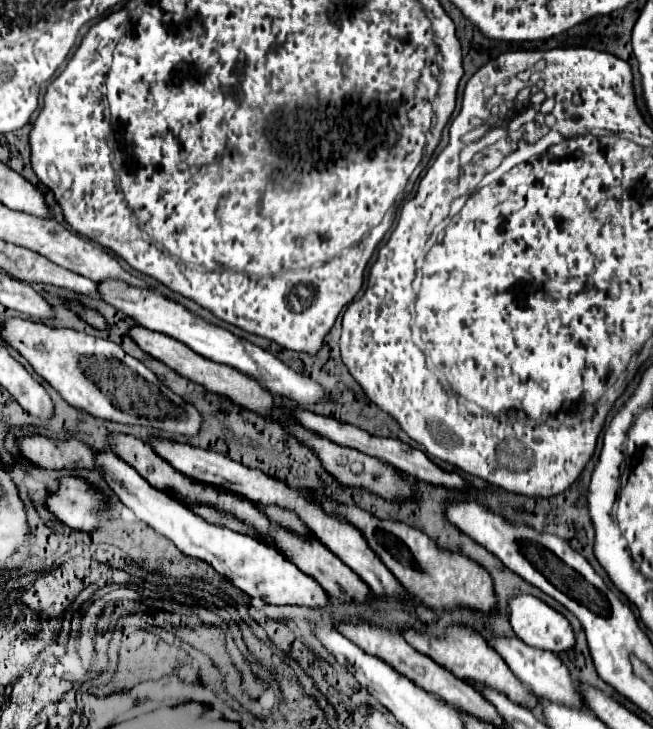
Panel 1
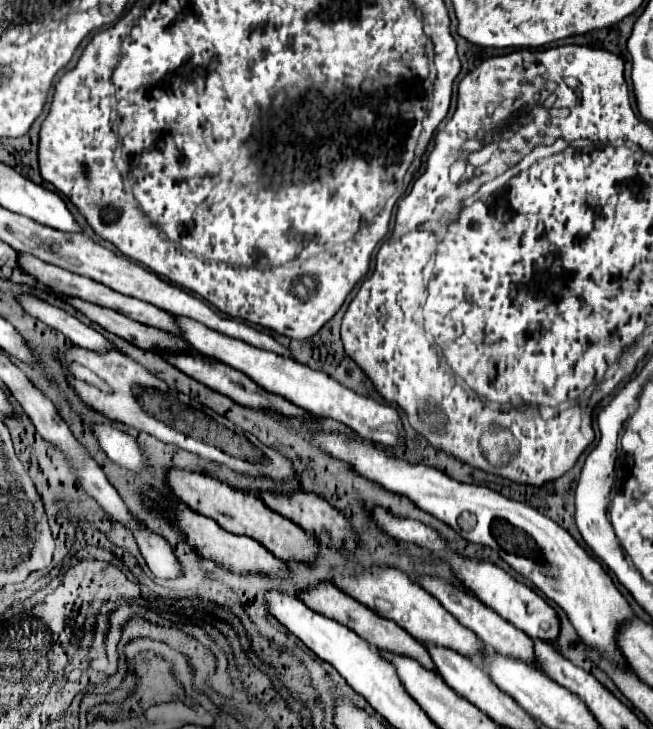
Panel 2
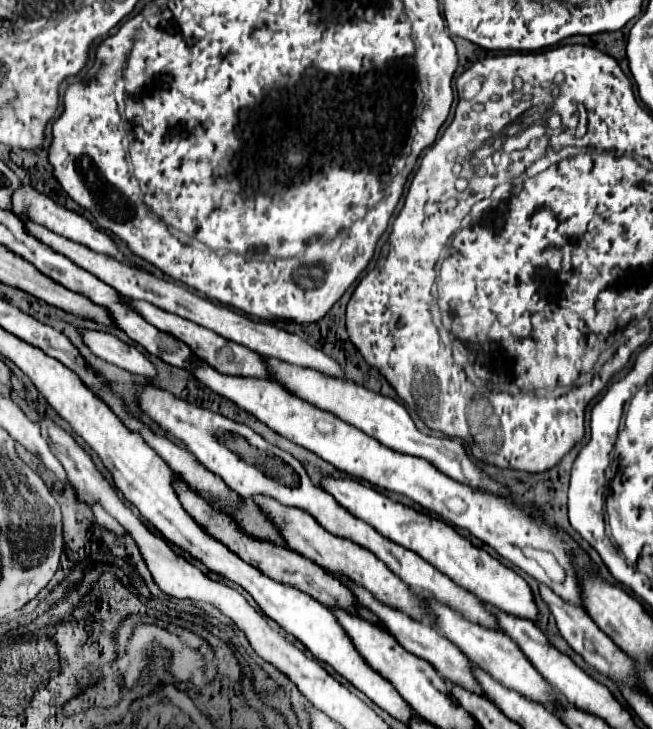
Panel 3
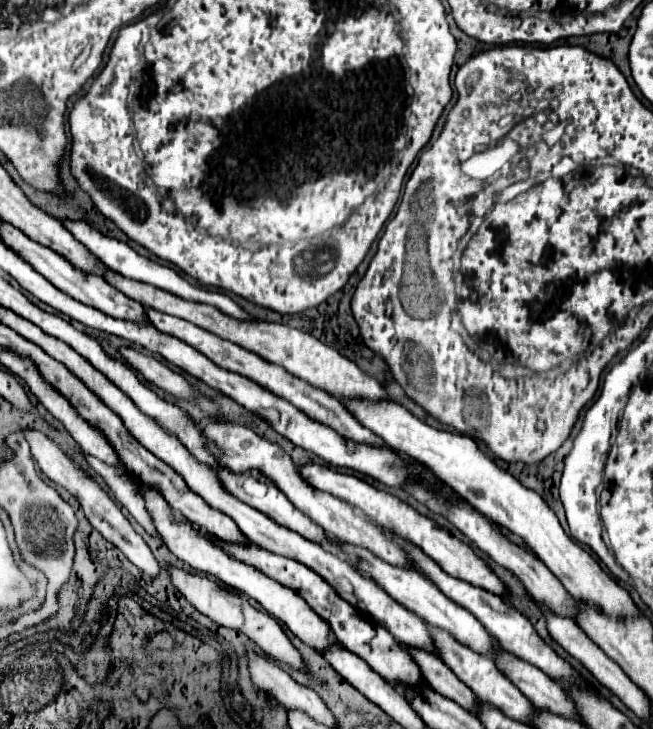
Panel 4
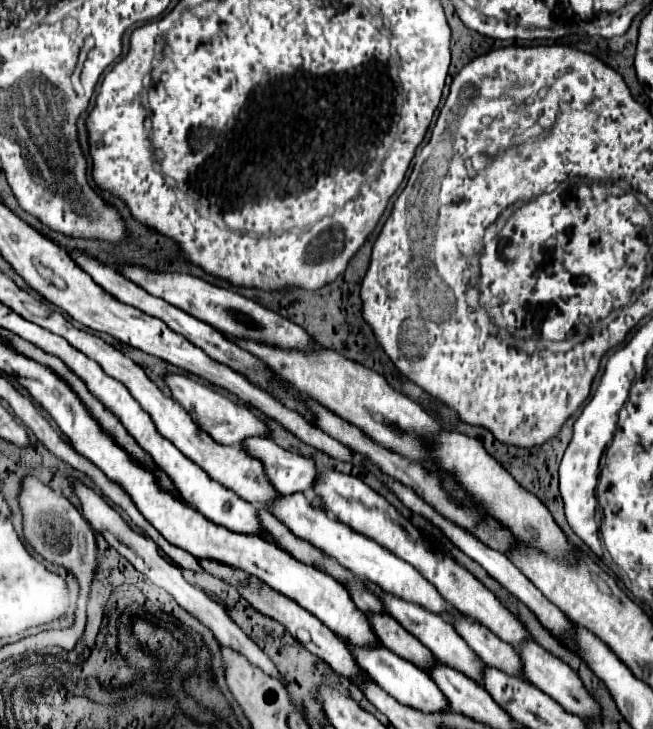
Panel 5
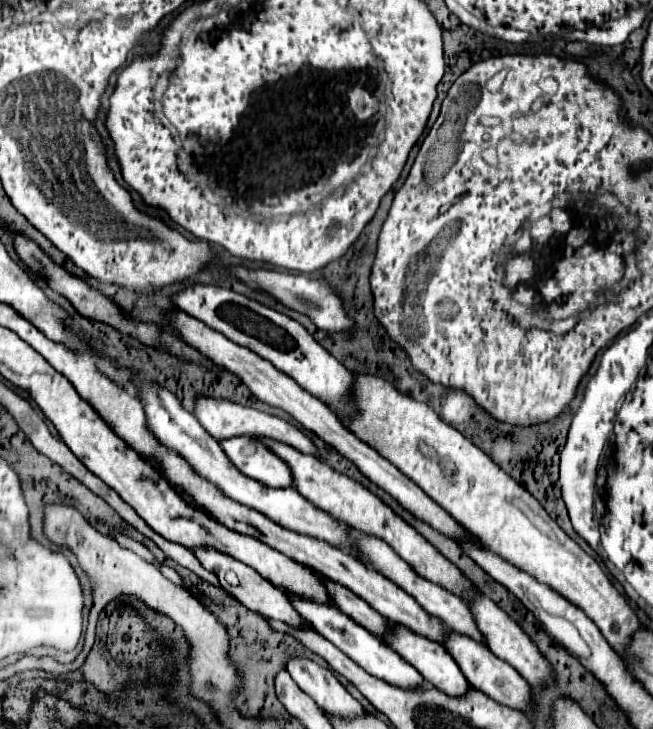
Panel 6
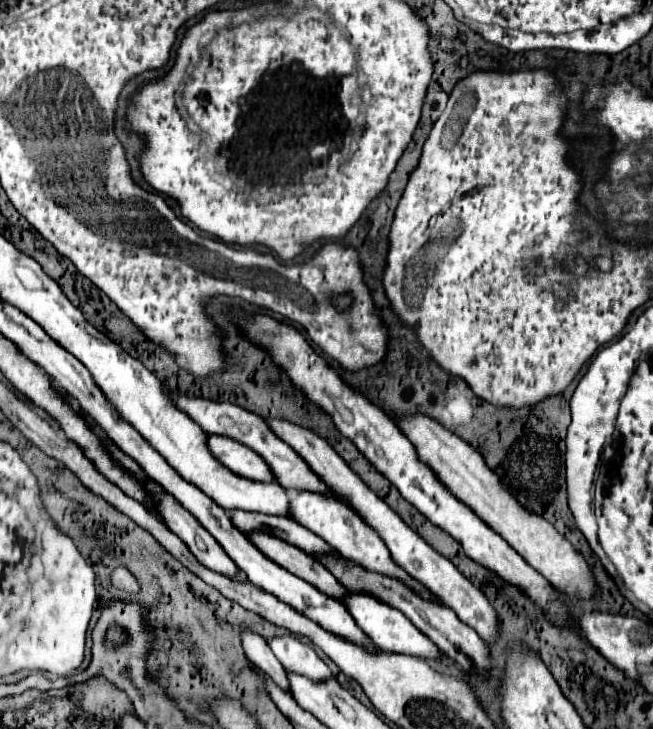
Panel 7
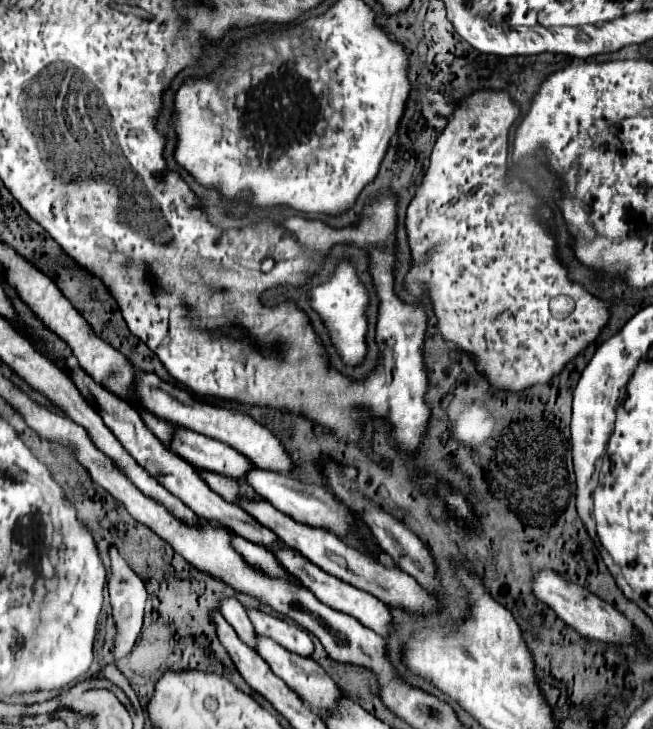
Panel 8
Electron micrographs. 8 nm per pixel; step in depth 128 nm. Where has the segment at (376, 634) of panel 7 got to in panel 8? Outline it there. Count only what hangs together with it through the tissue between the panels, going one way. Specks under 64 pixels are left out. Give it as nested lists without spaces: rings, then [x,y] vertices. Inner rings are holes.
[[[282,546],[282,548],[272,548],[270,552],[276,556],[276,560],[280,562],[280,566],[286,568],[288,574],[292,574],[294,578],[298,578],[302,582],[302,586],[308,588],[318,600],[322,600],[324,604],[328,604],[332,608],[338,608],[338,610],[342,610],[342,612],[358,618],[362,624],[370,626],[376,634],[388,636],[388,632],[390,632],[390,612],[388,612],[388,606],[384,602],[380,602],[378,598],[374,598],[372,594],[368,594],[364,590],[358,590],[358,588],[354,588],[354,586],[350,586],[350,584],[334,578],[332,574],[328,574],[322,568],[318,568],[316,564],[312,564],[306,556],[302,556],[294,548]]]

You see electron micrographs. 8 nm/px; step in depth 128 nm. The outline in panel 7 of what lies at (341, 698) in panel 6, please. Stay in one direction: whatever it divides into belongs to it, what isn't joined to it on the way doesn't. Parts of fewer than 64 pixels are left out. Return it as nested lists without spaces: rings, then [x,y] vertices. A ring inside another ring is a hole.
[[[294,634],[272,636],[268,638],[268,646],[286,670],[294,670],[296,674],[314,680],[332,678],[330,668],[316,656],[312,646],[300,642]]]

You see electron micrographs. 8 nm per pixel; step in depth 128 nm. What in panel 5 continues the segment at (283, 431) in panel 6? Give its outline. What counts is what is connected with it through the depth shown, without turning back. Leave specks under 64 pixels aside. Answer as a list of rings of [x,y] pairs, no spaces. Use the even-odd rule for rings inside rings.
[[[166,374],[164,380],[172,390],[172,398],[182,404],[182,408],[194,418],[194,424],[202,428],[214,442],[234,446],[248,436],[270,436],[270,428],[266,422],[258,420],[246,406],[234,404],[230,398],[214,392],[210,386],[204,386],[184,374]]]

